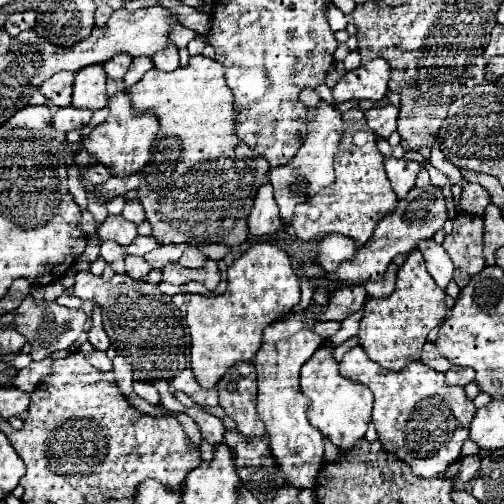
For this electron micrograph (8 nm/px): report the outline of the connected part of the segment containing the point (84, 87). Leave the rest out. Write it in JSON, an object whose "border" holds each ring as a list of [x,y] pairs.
{"border":[[[90,65],[76,71],[72,105],[82,109],[102,109],[108,103],[104,65]]]}

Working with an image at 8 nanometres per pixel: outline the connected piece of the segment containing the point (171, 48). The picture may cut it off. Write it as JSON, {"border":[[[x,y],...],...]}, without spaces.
{"border":[[[170,40],[165,50],[154,55],[152,61],[154,61],[154,67],[160,71],[174,71],[176,67],[180,67],[178,48]]]}

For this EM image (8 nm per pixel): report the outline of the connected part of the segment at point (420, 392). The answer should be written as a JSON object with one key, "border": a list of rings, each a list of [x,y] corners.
{"border":[[[358,345],[358,347],[352,347],[340,361],[340,375],[370,387],[370,391],[374,393],[374,417],[372,419],[376,425],[378,439],[382,441],[386,451],[392,451],[402,461],[410,463],[412,471],[418,477],[436,477],[438,473],[446,471],[446,467],[460,457],[460,449],[462,449],[464,441],[468,439],[468,429],[470,429],[472,417],[476,413],[476,407],[470,399],[466,399],[462,387],[446,385],[444,373],[430,369],[422,361],[412,361],[402,371],[388,371],[384,367],[378,367],[374,361],[370,361],[368,355],[364,353],[364,349]]]}

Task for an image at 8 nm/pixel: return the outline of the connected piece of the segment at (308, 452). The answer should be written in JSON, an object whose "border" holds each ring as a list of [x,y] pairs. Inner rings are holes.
{"border":[[[288,313],[282,321],[264,329],[264,343],[254,357],[258,373],[256,413],[266,425],[270,453],[276,461],[276,469],[280,469],[284,475],[286,485],[294,485],[296,489],[312,487],[324,461],[322,433],[308,421],[308,397],[300,393],[300,367],[324,343],[324,337],[316,335],[312,325],[314,319],[306,319],[304,313]]]}

